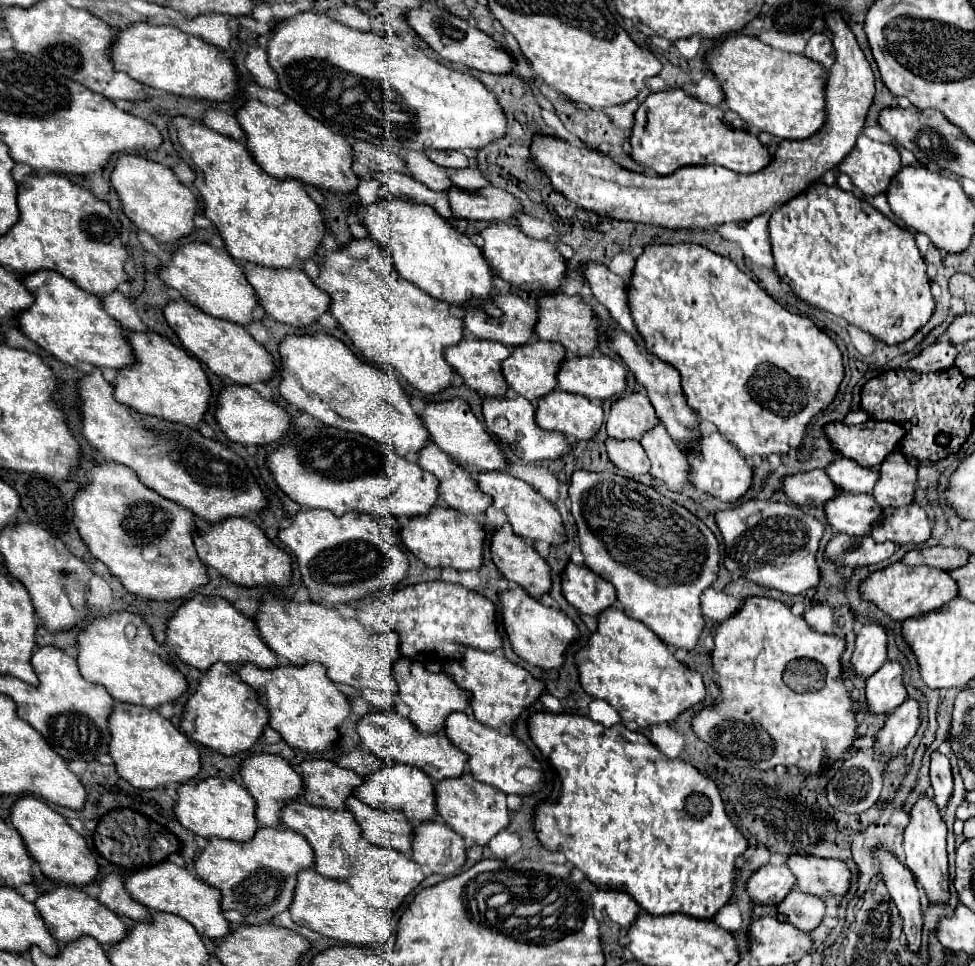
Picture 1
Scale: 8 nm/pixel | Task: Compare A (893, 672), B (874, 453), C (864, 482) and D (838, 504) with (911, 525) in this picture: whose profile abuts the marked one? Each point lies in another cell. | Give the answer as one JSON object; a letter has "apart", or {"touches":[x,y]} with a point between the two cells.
{"A":"apart","B":"apart","C":"apart","D":{"touches":[877,521]}}

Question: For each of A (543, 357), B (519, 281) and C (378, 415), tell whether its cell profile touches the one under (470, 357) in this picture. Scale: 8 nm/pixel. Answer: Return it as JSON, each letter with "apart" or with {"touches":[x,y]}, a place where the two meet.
{"A":{"touches":[503,373]},"B":"apart","C":"apart"}

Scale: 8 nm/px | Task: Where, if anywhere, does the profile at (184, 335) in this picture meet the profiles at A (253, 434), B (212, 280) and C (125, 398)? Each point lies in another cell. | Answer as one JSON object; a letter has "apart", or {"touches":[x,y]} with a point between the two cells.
{"A":{"touches":[238,384]},"B":{"touches":[211,315]},"C":{"touches":[193,356]}}

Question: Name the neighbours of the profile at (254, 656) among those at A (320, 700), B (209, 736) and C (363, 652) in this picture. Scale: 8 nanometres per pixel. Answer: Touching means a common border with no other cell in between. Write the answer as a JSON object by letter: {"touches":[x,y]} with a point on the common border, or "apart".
{"A":{"touches":[259,666]},"B":{"touches":[215,663]},"C":{"touches":[263,639]}}

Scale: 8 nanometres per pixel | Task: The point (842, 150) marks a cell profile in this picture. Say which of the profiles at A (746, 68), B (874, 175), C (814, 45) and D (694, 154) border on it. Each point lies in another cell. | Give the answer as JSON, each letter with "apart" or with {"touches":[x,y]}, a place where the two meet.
{"A":{"touches":[825,115]},"B":{"touches":[849,151]},"C":{"touches":[833,49]},"D":{"touches":[718,165]}}

